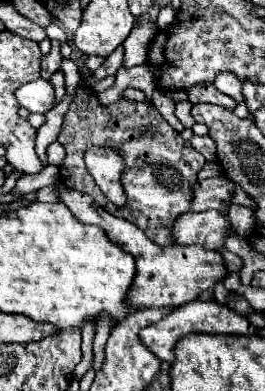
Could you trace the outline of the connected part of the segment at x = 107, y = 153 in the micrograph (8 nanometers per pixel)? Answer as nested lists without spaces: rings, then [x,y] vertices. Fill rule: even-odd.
[[[90,148],[84,156],[88,172],[94,176],[100,190],[112,200],[116,206],[124,206],[124,192],[120,188],[120,172],[122,172],[122,158],[118,151],[112,148]]]

